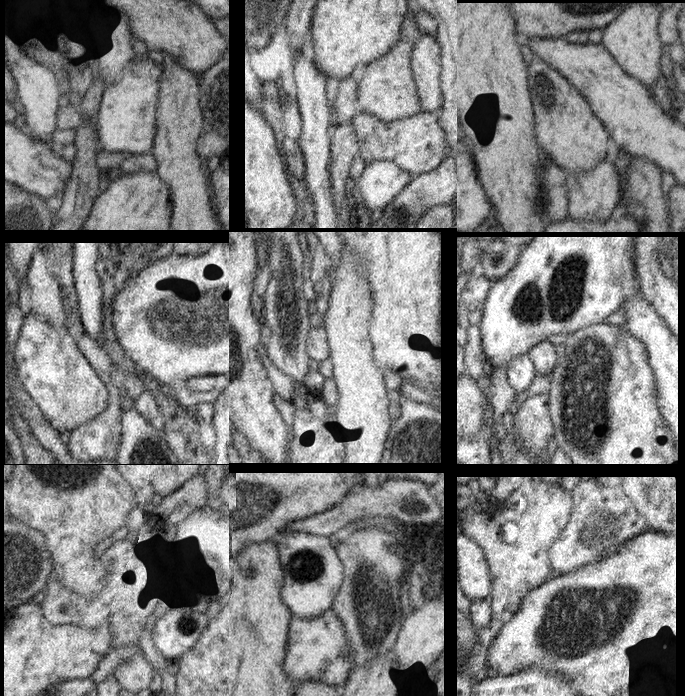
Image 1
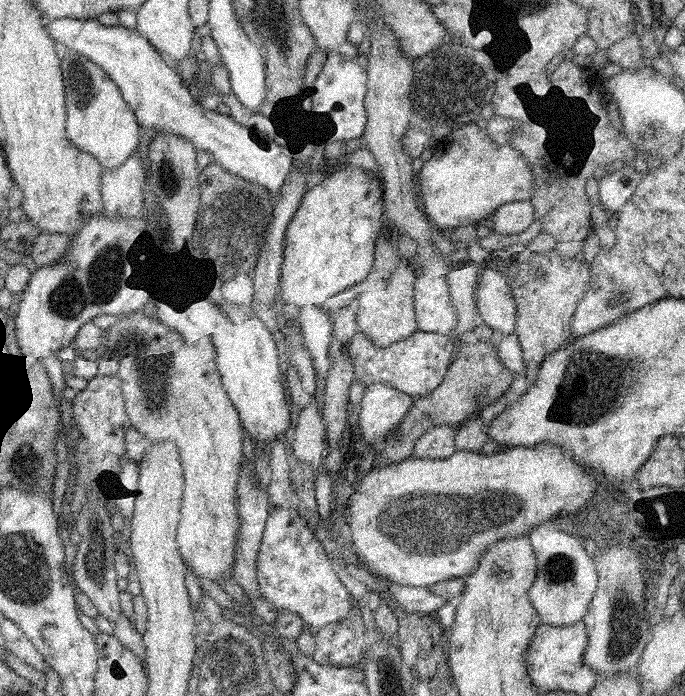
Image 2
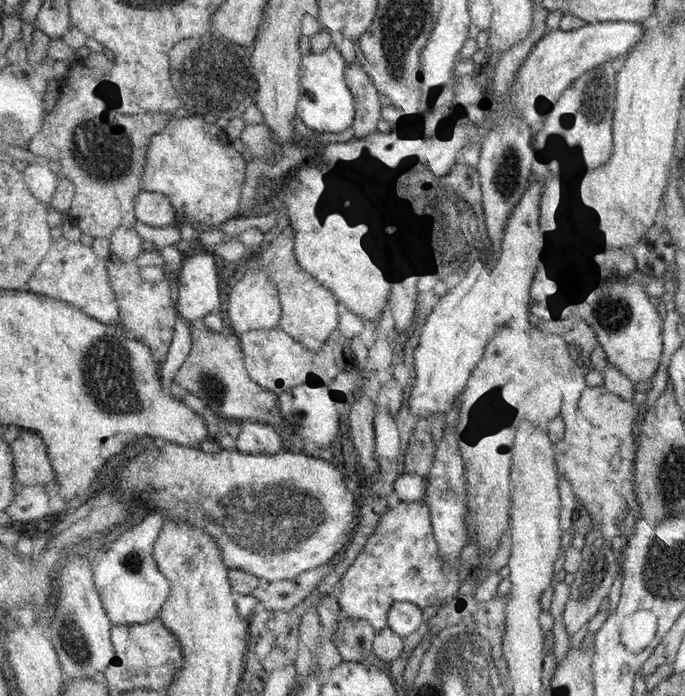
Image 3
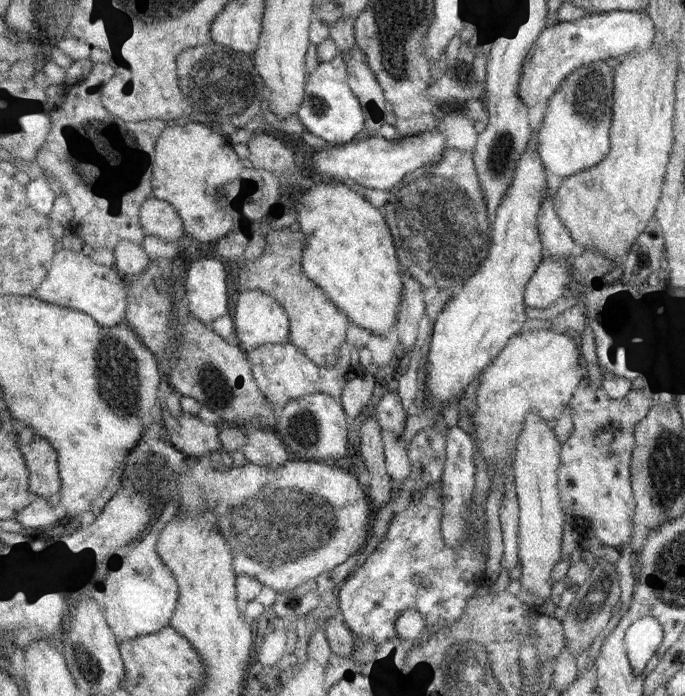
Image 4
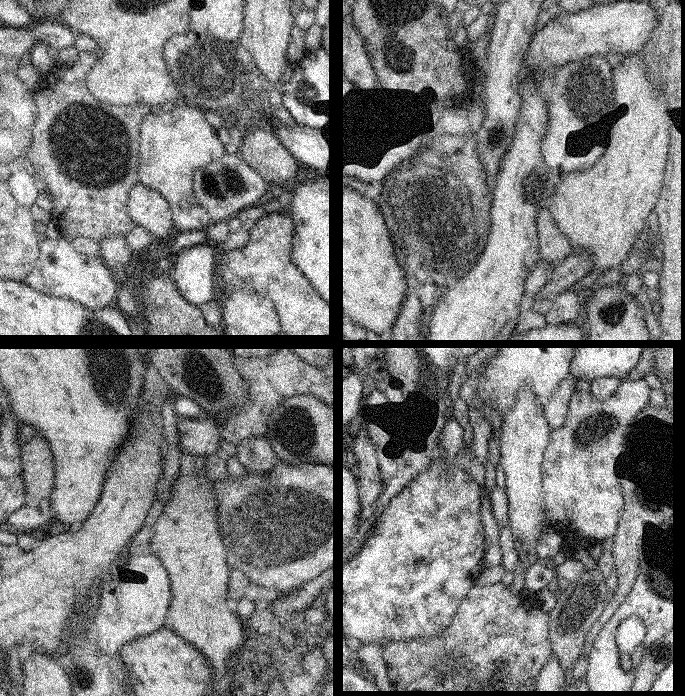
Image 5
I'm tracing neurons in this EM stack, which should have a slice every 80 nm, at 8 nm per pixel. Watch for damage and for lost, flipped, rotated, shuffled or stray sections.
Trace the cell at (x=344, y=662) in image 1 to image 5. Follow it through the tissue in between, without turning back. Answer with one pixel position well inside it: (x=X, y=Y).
(x=164, y=671)

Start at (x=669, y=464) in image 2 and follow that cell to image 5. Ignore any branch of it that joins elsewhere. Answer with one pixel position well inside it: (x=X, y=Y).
(x=37, y=471)

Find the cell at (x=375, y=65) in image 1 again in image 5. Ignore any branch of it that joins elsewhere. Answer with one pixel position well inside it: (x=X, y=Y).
(x=263, y=266)

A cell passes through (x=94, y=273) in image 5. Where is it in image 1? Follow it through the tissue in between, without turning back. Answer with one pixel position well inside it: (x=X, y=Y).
(x=602, y=518)

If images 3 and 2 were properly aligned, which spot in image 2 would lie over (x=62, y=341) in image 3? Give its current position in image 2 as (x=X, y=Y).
(x=630, y=347)

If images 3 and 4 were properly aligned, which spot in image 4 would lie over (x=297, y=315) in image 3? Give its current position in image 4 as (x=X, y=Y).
(x=303, y=323)

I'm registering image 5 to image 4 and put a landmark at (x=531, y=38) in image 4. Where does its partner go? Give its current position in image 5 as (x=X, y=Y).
(x=527, y=29)

